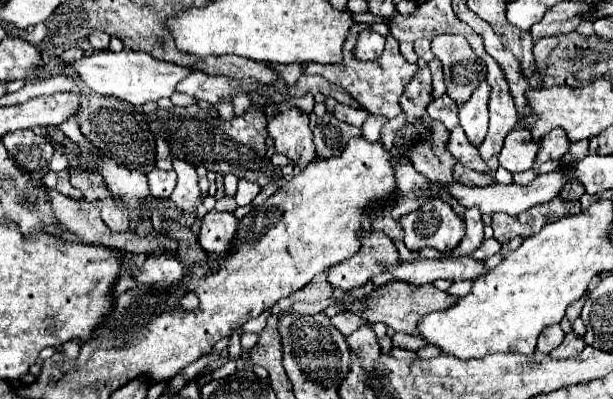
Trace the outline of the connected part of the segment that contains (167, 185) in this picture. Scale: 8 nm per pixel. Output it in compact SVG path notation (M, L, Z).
M153 170L149 176L149 186L151 186L151 194L155 198L169 198L171 190L175 186L175 172L163 172L163 170Z

